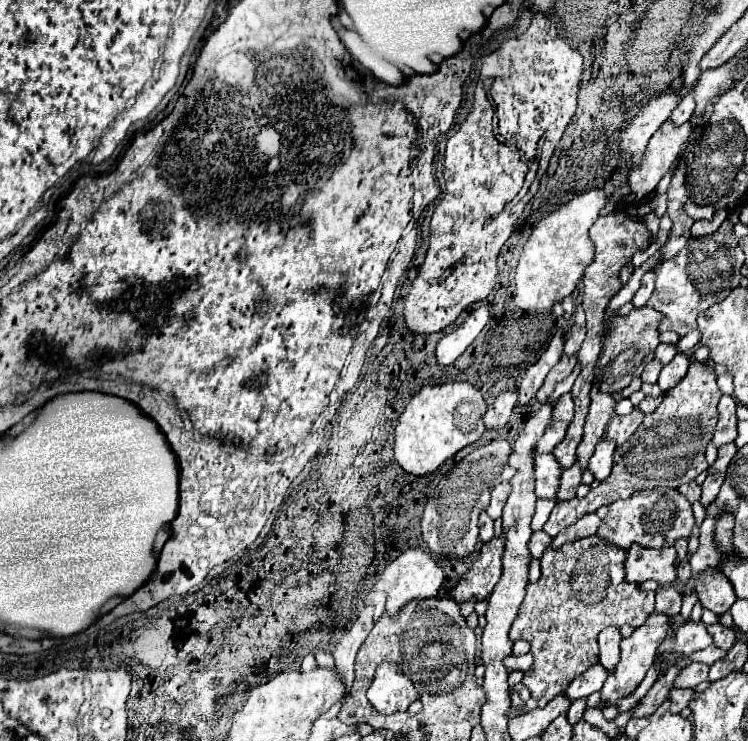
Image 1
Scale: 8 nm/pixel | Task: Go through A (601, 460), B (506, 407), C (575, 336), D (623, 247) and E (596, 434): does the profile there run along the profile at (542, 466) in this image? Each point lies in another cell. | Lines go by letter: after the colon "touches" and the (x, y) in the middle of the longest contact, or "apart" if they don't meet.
A: apart
B: apart
C: apart
D: touches (557, 460)
E: apart

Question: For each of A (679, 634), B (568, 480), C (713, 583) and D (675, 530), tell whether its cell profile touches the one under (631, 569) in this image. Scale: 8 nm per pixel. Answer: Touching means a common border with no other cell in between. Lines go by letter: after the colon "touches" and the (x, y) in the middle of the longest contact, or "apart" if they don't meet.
A: apart
B: apart
C: apart
D: touches (648, 547)

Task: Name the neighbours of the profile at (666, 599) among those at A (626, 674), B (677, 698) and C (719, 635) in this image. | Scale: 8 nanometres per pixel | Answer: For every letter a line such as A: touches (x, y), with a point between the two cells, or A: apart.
A: touches (662, 613)
B: apart
C: apart

